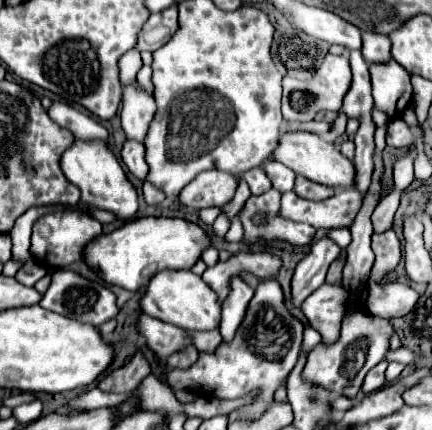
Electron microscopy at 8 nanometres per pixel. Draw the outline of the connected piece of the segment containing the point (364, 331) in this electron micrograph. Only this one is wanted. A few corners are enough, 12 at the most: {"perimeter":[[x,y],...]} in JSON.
{"perimeter":[[349,304],[303,376],[355,398],[385,358],[391,320]]}

